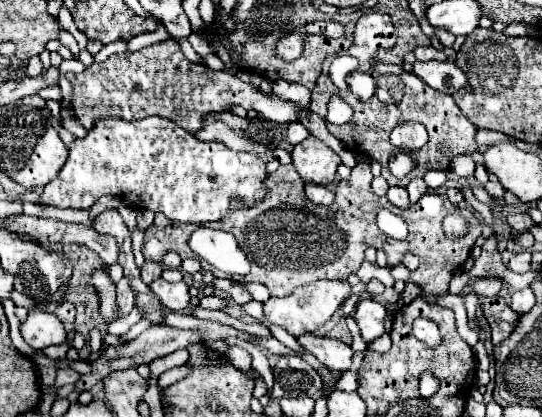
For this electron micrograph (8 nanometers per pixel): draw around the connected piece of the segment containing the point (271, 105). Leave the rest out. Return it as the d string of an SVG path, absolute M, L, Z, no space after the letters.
M166 40L142 48L138 52L112 54L102 64L92 64L84 72L76 74L72 82L72 108L76 120L92 130L98 118L122 118L122 120L142 120L150 112L154 116L170 118L180 128L190 134L202 130L202 120L212 112L222 112L226 104L242 106L244 110L256 110L266 120L286 126L288 122L298 120L298 106L278 96L264 96L250 84L242 82L238 76L226 74L222 70L210 70L204 64L194 64L182 54L176 40Z

